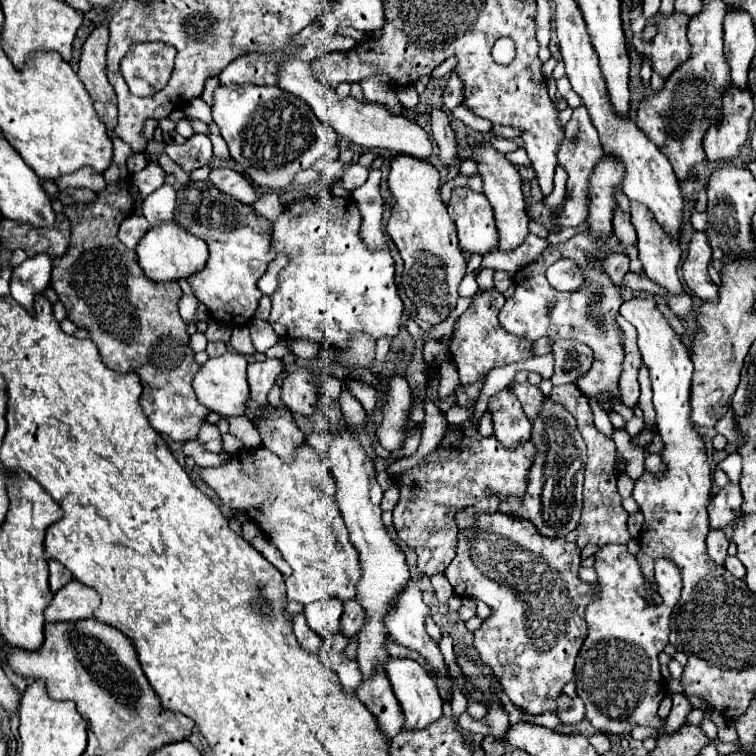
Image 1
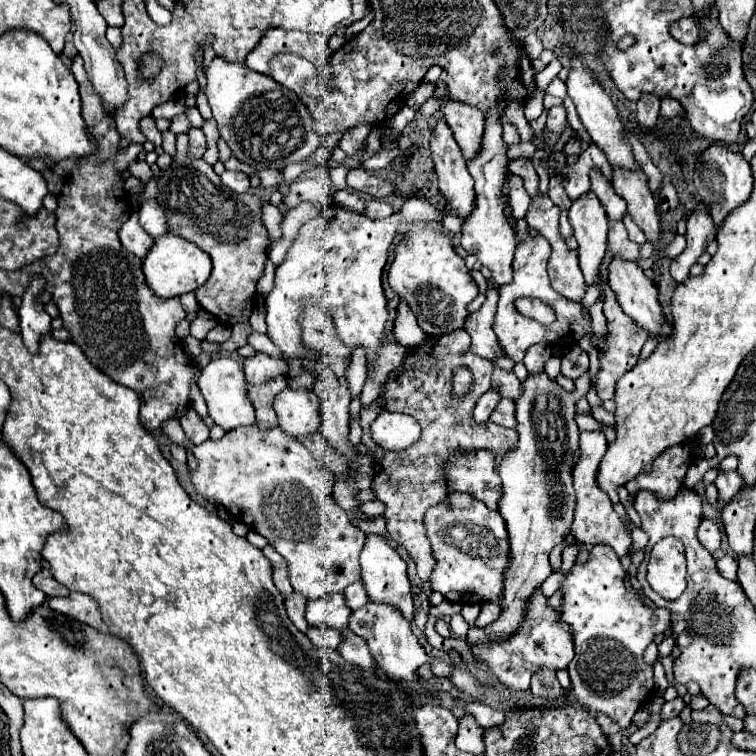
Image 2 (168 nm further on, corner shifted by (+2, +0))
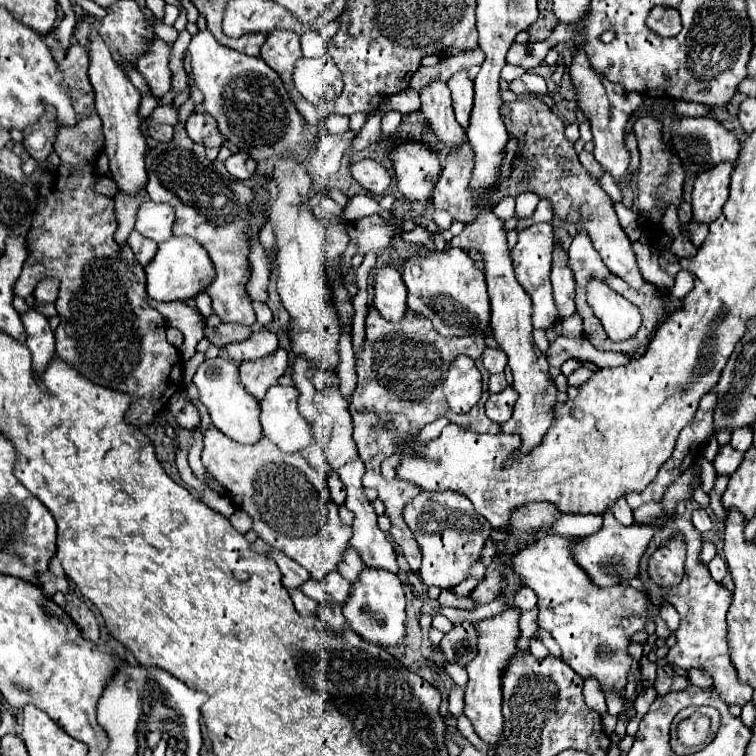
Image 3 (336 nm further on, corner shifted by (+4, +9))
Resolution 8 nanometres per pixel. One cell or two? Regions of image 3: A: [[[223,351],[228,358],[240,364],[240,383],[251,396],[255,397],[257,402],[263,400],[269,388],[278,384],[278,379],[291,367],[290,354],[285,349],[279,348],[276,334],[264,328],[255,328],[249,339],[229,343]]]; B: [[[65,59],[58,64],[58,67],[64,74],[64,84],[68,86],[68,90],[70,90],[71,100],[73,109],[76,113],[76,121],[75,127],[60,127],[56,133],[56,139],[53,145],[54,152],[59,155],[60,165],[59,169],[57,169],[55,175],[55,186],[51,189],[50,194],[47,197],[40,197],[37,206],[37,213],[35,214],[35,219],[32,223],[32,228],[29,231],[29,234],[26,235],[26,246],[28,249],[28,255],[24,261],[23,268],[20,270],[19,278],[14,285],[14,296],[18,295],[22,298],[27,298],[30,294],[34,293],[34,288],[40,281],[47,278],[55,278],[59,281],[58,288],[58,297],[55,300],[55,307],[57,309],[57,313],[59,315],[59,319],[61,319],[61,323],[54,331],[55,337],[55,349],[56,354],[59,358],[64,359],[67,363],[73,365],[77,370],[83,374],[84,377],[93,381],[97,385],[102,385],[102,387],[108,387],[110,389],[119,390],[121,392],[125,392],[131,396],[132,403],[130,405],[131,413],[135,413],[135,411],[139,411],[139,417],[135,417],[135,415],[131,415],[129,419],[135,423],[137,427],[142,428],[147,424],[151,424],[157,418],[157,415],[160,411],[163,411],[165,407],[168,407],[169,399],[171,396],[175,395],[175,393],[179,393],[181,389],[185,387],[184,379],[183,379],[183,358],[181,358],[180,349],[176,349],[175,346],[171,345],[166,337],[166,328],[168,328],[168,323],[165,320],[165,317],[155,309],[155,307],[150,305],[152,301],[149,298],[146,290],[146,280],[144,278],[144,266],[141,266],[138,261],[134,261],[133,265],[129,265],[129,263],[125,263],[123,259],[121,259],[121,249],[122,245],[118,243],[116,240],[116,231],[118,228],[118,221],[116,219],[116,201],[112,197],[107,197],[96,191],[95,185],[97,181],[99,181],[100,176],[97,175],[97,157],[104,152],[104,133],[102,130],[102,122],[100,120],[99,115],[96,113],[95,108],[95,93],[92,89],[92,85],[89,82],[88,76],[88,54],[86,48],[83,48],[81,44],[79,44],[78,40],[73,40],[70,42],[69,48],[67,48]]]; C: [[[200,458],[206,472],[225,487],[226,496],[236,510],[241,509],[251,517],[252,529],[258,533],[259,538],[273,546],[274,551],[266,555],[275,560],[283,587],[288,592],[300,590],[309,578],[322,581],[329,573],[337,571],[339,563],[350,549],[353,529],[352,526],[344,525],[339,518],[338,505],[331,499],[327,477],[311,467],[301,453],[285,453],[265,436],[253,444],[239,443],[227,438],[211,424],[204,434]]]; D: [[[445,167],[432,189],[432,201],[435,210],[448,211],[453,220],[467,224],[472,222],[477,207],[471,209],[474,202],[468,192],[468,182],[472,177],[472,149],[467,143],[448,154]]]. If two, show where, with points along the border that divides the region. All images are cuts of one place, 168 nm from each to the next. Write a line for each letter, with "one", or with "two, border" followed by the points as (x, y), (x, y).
A: two, border (278, 347), (273, 353), (263, 358), (243, 361), (240, 364)
B: one
C: two, border (274, 550), (281, 550), (298, 562), (310, 577)
D: one

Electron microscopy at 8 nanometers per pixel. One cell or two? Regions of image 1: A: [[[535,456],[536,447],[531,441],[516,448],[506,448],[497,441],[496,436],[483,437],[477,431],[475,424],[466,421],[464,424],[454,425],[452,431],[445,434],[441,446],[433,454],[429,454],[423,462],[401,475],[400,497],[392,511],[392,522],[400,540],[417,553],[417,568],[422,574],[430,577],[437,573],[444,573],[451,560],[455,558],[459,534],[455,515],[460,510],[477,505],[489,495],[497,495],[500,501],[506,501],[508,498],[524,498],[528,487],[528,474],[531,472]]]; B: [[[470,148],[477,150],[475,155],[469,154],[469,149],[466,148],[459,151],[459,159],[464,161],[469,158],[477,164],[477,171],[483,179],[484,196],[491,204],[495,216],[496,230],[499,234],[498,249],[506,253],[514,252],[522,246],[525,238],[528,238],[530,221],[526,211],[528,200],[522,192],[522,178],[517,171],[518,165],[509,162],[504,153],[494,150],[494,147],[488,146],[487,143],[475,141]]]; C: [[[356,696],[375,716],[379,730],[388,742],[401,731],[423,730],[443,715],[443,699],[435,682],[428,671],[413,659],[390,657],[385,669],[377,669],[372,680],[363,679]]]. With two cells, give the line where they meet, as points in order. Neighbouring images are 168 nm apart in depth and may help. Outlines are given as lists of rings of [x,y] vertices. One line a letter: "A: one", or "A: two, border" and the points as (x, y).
A: one
B: one
C: two, border (384, 670), (403, 716), (402, 730)

